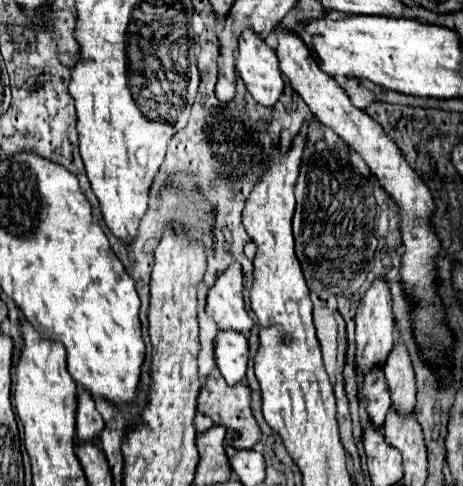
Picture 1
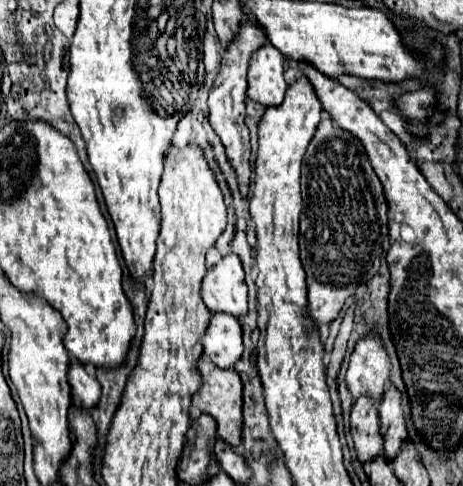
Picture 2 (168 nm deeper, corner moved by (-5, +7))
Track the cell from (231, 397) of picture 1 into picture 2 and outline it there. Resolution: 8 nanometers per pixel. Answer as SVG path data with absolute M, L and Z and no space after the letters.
M206 357L200 359L198 369L202 373L202 387L192 397L192 405L196 405L202 413L212 415L218 421L218 437L220 439L224 439L232 447L240 449L242 447L242 431L244 431L244 421L242 421L242 405L244 405L242 391L244 391L244 385L242 385L242 379L240 379L238 371L220 369Z

